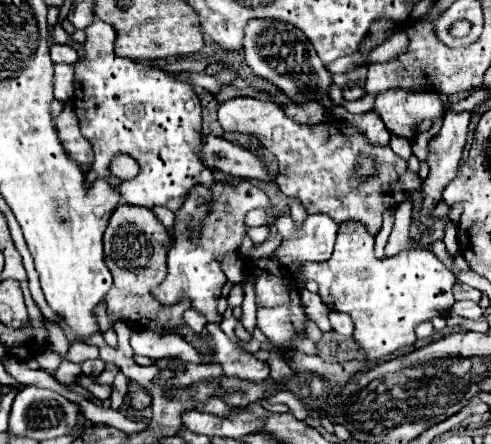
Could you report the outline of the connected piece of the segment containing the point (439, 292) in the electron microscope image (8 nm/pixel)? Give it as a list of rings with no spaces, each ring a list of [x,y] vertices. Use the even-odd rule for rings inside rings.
[[[341,223],[331,259],[323,263],[301,263],[299,271],[293,273],[299,283],[307,279],[317,281],[323,303],[331,311],[343,311],[353,319],[353,339],[365,351],[367,361],[379,361],[399,347],[413,345],[417,341],[415,327],[437,315],[445,317],[455,303],[455,275],[431,251],[399,251],[395,257],[377,259],[373,245],[375,235],[363,223]]]

